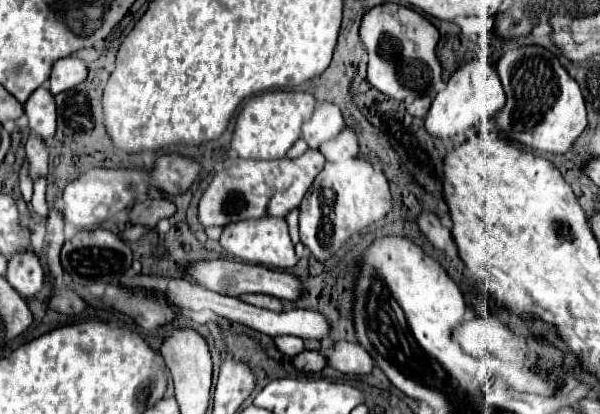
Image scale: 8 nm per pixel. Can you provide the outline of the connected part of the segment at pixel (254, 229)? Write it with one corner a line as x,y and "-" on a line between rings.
266,216
264,220
244,220
240,224
230,224
224,228
220,244
232,258
250,264
262,264
268,268
292,268
298,262
288,236
286,220
274,220
272,216

